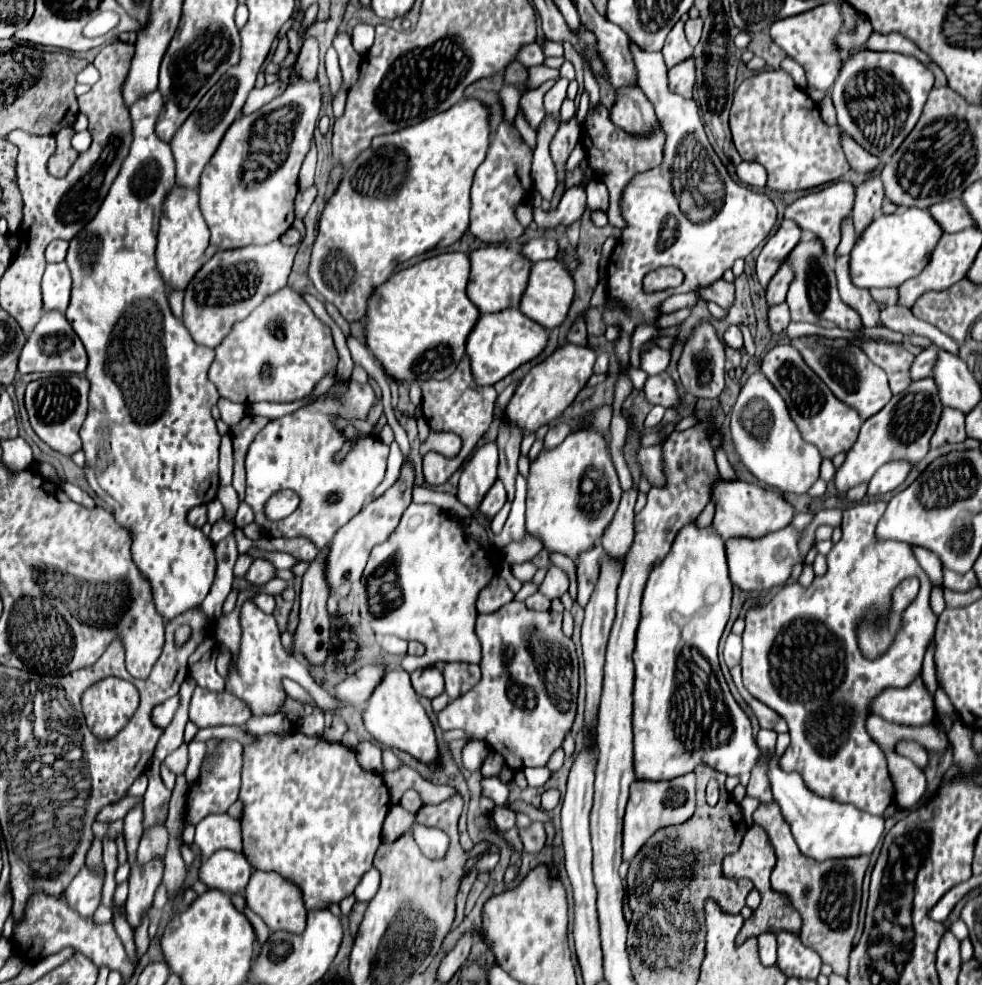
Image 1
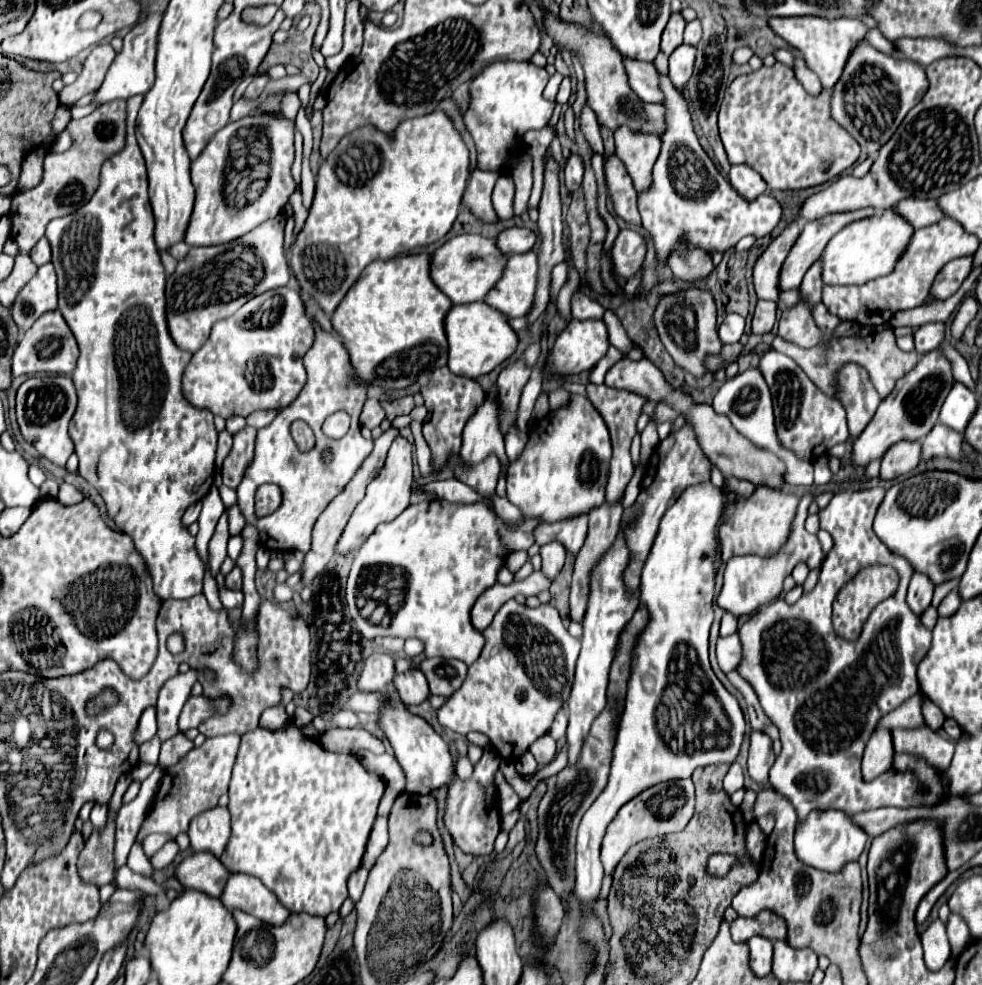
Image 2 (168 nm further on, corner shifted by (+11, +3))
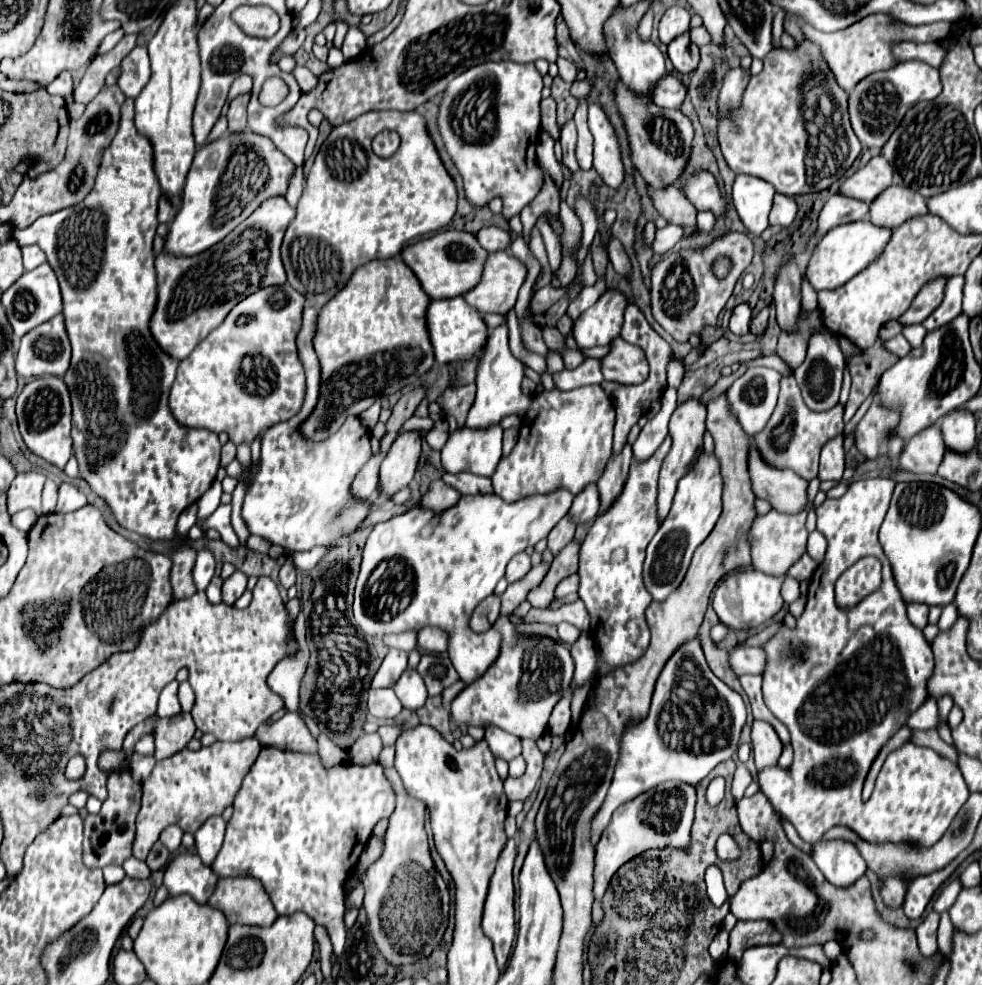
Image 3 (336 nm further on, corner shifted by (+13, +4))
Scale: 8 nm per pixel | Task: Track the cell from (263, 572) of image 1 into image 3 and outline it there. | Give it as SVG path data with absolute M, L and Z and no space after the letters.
M236 571L230 579L226 579L222 585L222 603L234 605L234 601L246 591L246 583L248 577L242 571Z

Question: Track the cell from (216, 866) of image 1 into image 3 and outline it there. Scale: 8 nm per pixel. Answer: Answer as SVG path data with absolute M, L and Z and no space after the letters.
M196 853L176 855L164 871L164 885L170 895L190 895L200 905L210 899L216 883L216 873Z

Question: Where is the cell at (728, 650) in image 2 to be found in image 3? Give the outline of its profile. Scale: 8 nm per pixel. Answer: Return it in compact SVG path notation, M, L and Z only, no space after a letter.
M734 645L730 649L730 665L738 675L762 675L766 667L766 653L760 647Z

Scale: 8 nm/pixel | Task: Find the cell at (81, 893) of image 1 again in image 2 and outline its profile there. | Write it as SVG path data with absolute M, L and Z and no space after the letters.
M110 814L106 828L92 830L82 852L78 854L76 866L78 866L80 880L94 884L96 888L102 888L104 884L112 882L112 872L114 872L114 854L112 854L114 818L116 818L116 814Z

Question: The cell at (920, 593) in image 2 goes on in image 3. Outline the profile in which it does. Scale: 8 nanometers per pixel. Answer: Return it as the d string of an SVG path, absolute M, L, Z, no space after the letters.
M910 603L908 605L908 617L910 617L912 625L922 629L928 625L928 607L924 607L922 603Z

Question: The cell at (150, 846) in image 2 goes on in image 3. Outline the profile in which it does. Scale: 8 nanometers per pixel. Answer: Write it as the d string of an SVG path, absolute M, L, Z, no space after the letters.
M170 825L170 827L166 827L166 829L162 831L160 841L168 847L168 851L170 851L170 853L174 853L174 851L180 847L182 835L184 835L184 831L182 831L178 825Z

